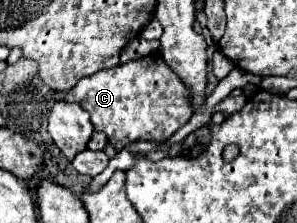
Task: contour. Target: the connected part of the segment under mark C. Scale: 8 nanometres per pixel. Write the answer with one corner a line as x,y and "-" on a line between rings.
159,53
85,77
63,95
63,101
79,103
91,115
95,131
103,131
115,151
133,141
165,141
193,115
183,81
167,67

